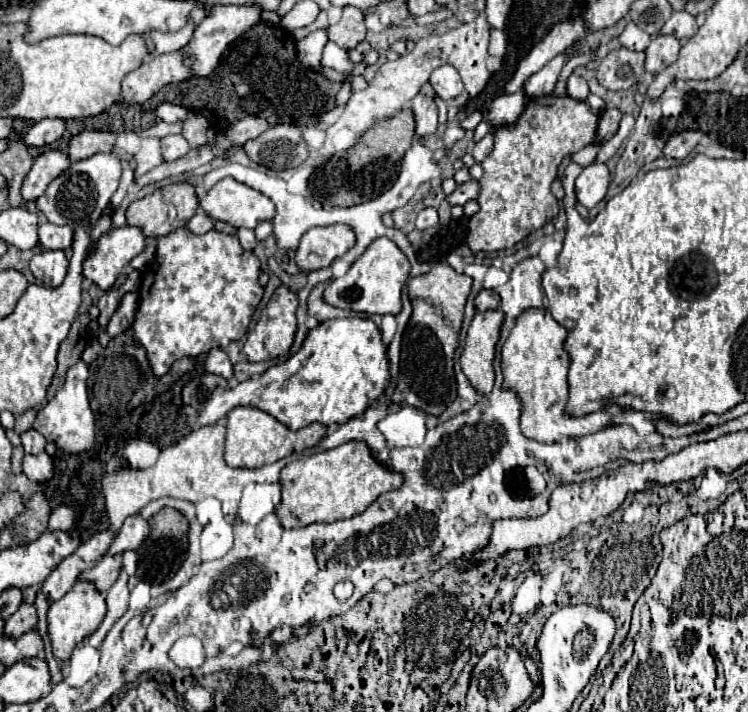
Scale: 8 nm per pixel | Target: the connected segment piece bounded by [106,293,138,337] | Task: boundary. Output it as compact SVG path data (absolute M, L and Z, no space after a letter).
M126 293L122 299L122 305L118 307L118 311L112 315L110 323L108 323L108 335L116 337L122 331L126 331L132 323L134 323L134 315L138 309L138 293Z

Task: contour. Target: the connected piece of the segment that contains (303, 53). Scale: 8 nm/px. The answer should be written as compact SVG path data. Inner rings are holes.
M318 29L308 37L304 37L302 41L298 41L296 49L298 49L300 63L312 71L322 71L320 59L322 59L322 49L326 41L328 41L328 29Z

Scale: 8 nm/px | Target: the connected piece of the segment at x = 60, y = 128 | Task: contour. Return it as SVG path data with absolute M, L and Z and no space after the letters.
M42 119L36 125L32 125L26 135L22 135L22 141L26 145L42 147L42 145L48 145L48 143L54 143L56 139L60 139L62 133L64 133L64 121L60 121L60 119Z

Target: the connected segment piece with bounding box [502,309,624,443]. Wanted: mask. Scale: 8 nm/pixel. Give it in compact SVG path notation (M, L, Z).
M528 309L518 319L502 347L502 369L504 369L504 387L512 389L522 399L522 433L540 443L556 443L568 437L584 437L612 425L616 415L622 415L624 409L618 405L608 405L602 411L590 415L568 415L568 367L570 357L564 349L568 331L550 315L548 309Z

